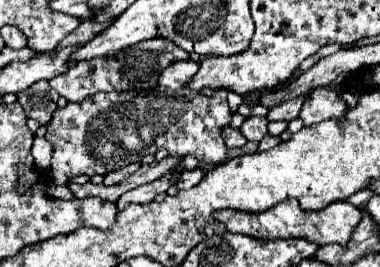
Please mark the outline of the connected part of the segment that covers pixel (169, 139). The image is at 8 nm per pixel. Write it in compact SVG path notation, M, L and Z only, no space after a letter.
M154 91L136 93L96 93L92 99L84 99L84 103L68 103L66 107L58 107L52 115L52 121L46 125L46 139L52 143L52 175L58 185L66 185L70 177L76 175L106 175L114 169L126 167L130 163L140 163L144 155L154 155L158 149L168 149L170 155L196 155L200 163L214 167L226 161L226 145L220 137L222 127L230 123L230 109L226 101L226 91L214 91L214 95L206 97L204 93L194 93L190 101L180 95L160 95Z

